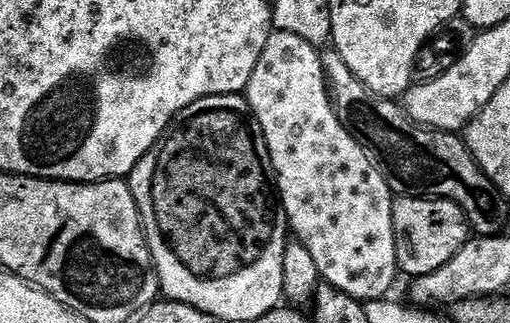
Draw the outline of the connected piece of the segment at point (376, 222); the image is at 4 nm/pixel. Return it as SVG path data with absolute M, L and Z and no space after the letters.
M287 30L271 33L268 44L248 80L244 97L252 108L254 118L260 120L262 135L268 144L268 152L272 156L272 168L278 176L278 193L282 199L282 207L286 213L289 229L292 231L293 237L308 248L309 255L313 257L313 263L319 269L321 281L350 297L354 297L356 301L363 304L383 301L389 295L386 293L393 288L394 281L400 278L398 261L396 260L396 236L392 228L392 212L396 195L388 188L388 180L384 180L384 176L372 160L372 156L368 156L368 152L364 152L364 148L360 148L360 144L356 144L354 137L346 131L344 124L338 119L338 113L334 110L332 101L332 91L322 67L322 54L319 47L313 46L311 42L301 38L299 34L293 34Z

